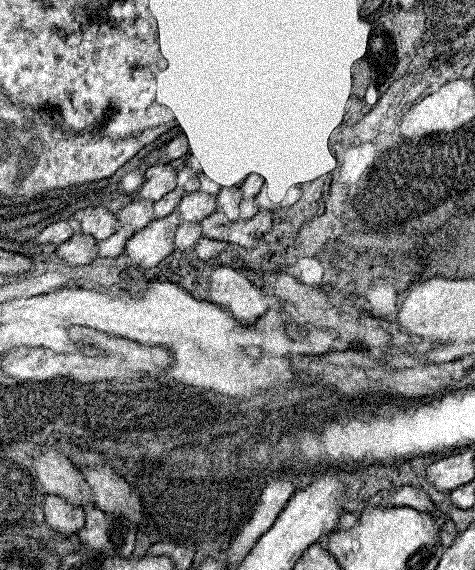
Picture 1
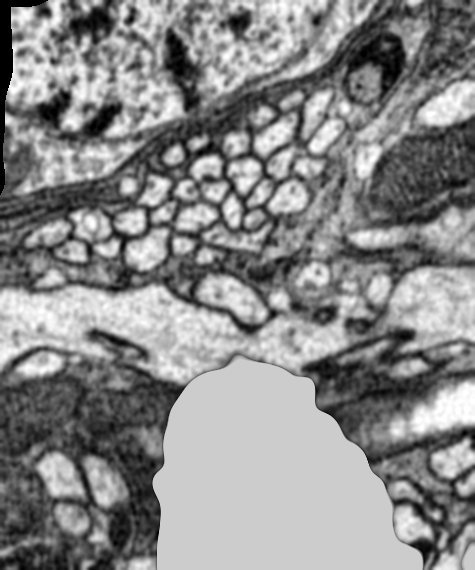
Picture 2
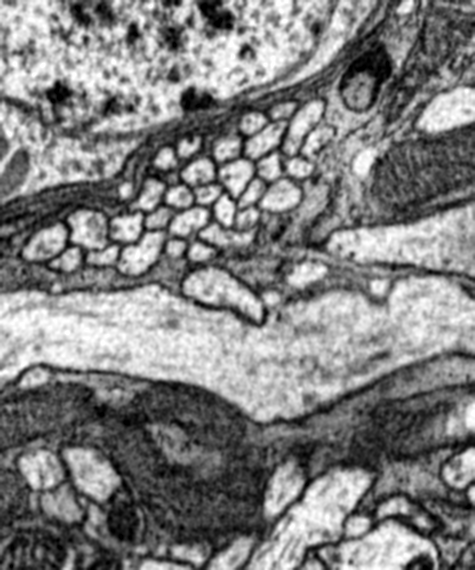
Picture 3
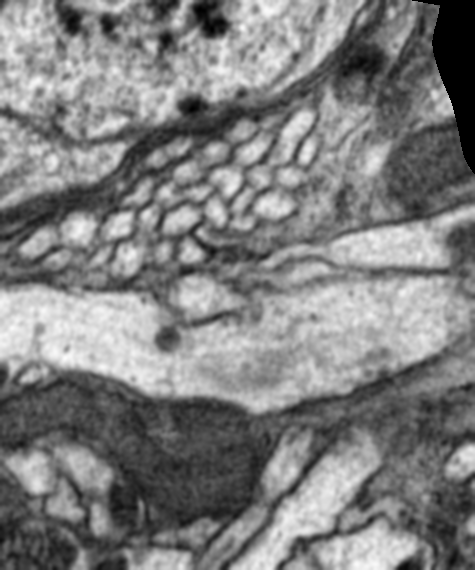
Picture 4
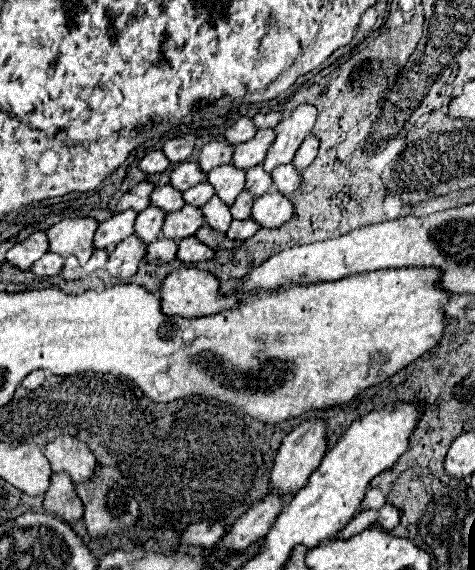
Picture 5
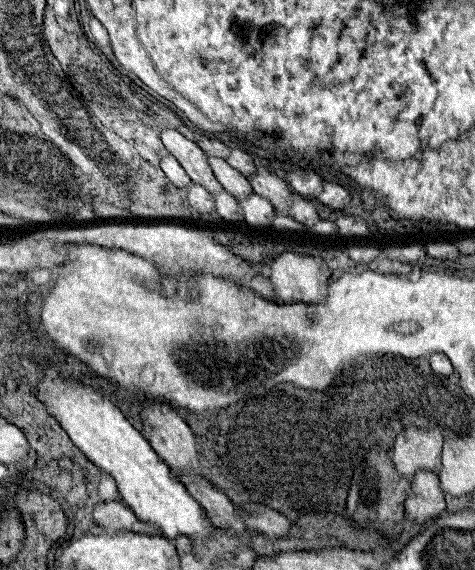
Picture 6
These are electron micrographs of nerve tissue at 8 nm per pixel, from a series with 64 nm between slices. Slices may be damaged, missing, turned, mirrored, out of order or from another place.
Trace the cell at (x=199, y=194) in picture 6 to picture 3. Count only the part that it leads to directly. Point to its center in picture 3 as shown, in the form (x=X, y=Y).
(x=299, y=169)

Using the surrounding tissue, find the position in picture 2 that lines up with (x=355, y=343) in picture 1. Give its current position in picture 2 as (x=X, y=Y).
(x=357, y=341)

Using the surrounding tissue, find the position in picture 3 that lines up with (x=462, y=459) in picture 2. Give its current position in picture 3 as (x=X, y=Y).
(x=469, y=470)

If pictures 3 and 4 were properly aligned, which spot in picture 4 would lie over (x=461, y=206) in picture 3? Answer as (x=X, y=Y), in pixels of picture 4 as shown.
(x=474, y=201)

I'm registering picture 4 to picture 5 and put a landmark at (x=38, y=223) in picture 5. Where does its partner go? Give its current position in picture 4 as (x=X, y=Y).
(x=42, y=221)

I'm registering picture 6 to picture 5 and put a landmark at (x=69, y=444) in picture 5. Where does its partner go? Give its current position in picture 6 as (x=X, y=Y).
(x=412, y=438)

